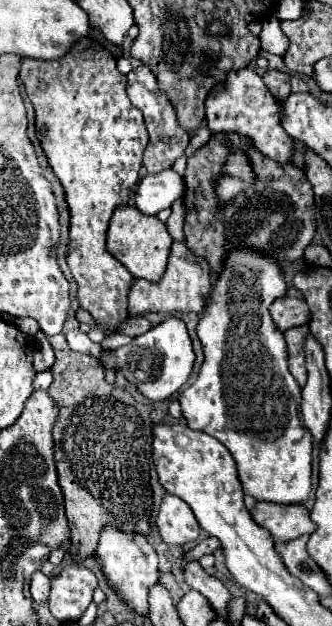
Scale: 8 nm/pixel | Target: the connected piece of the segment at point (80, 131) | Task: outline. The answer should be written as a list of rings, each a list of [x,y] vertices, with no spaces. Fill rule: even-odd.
[[[88,37],[80,39],[60,61],[38,61],[22,59],[20,79],[26,87],[26,95],[36,111],[36,137],[44,149],[44,155],[64,187],[66,203],[70,211],[70,235],[66,247],[66,263],[78,285],[76,299],[82,309],[86,309],[94,325],[88,337],[94,343],[102,343],[110,331],[116,331],[128,317],[128,293],[132,287],[130,271],[118,263],[106,249],[106,229],[108,221],[120,205],[128,205],[132,199],[138,171],[142,167],[142,155],[146,149],[148,133],[144,127],[142,113],[130,103],[126,95],[126,75],[116,69],[116,59],[104,47],[92,43]]]

